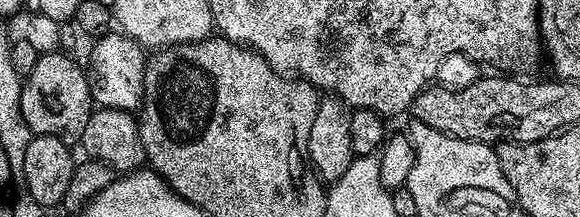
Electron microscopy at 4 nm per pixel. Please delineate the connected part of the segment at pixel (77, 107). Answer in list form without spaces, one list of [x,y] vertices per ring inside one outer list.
[[[63,52],[41,54],[34,59],[31,71],[22,79],[21,112],[32,135],[44,134],[68,144],[82,143],[85,124],[89,124],[93,103],[87,72]]]

